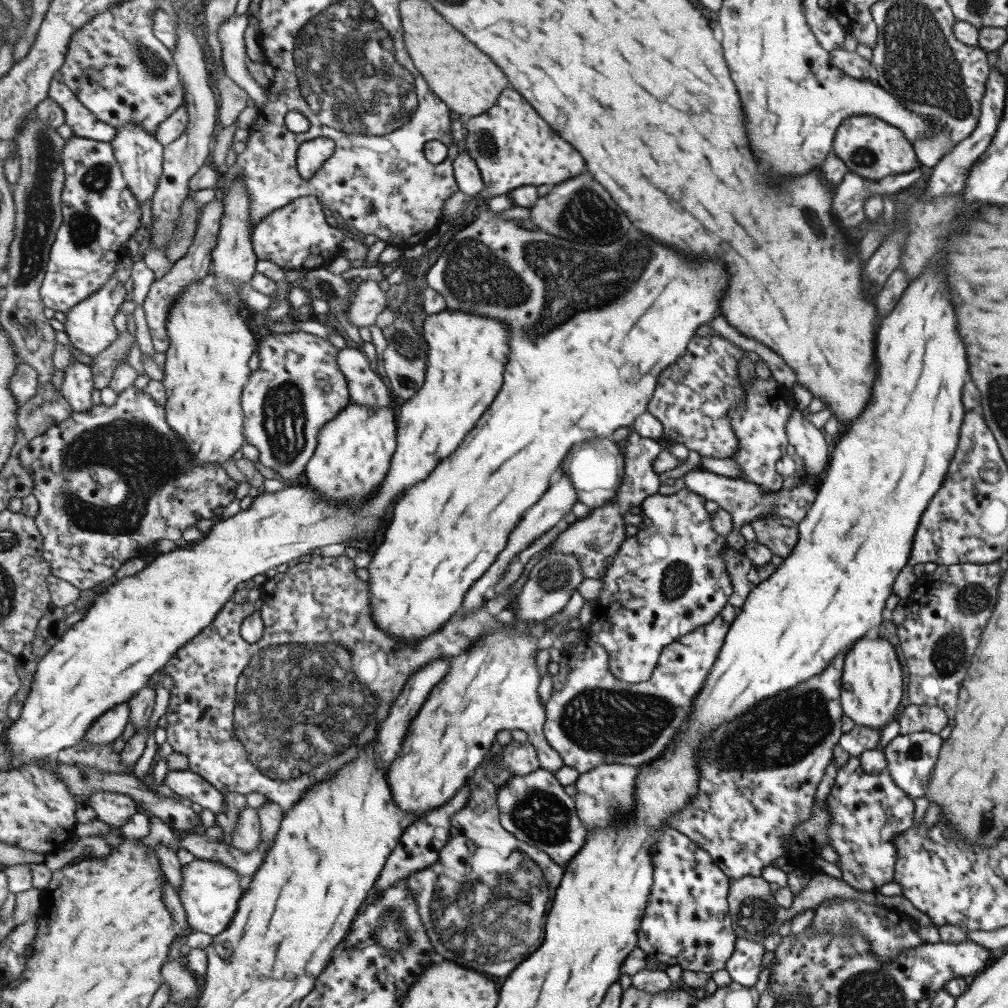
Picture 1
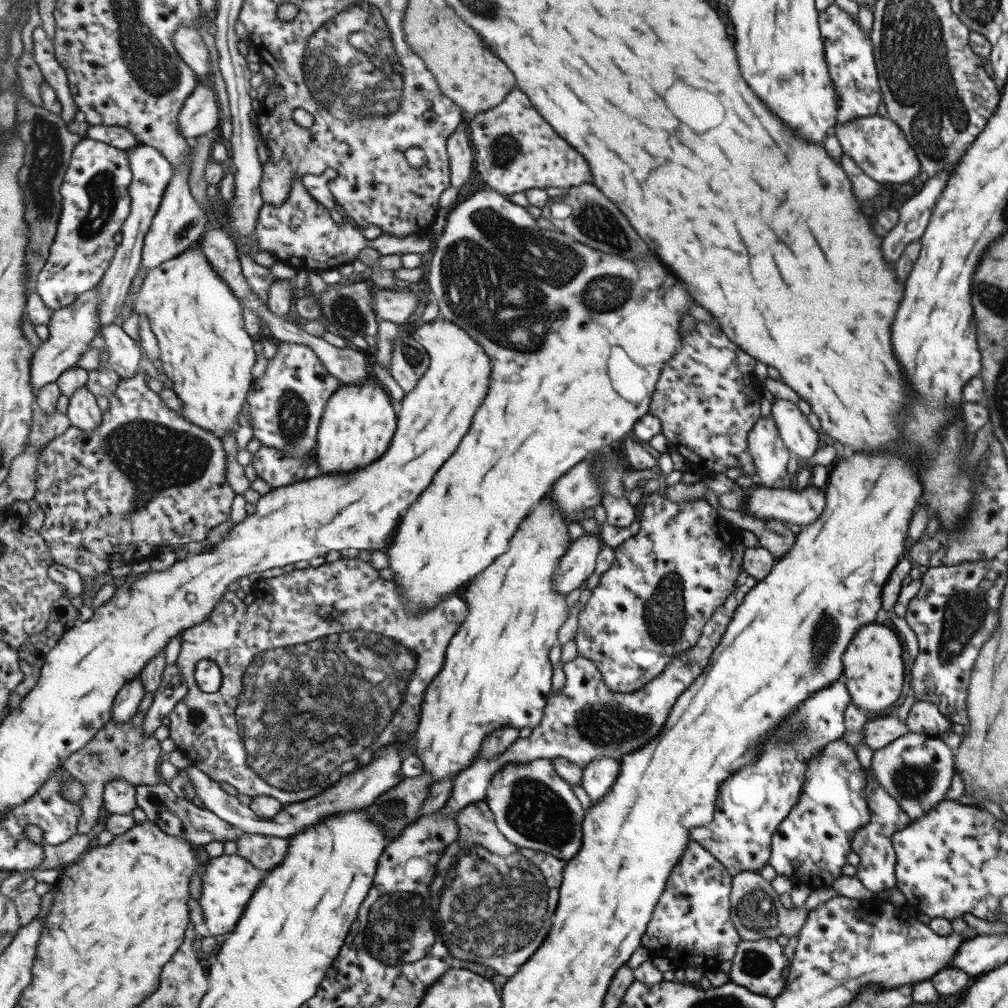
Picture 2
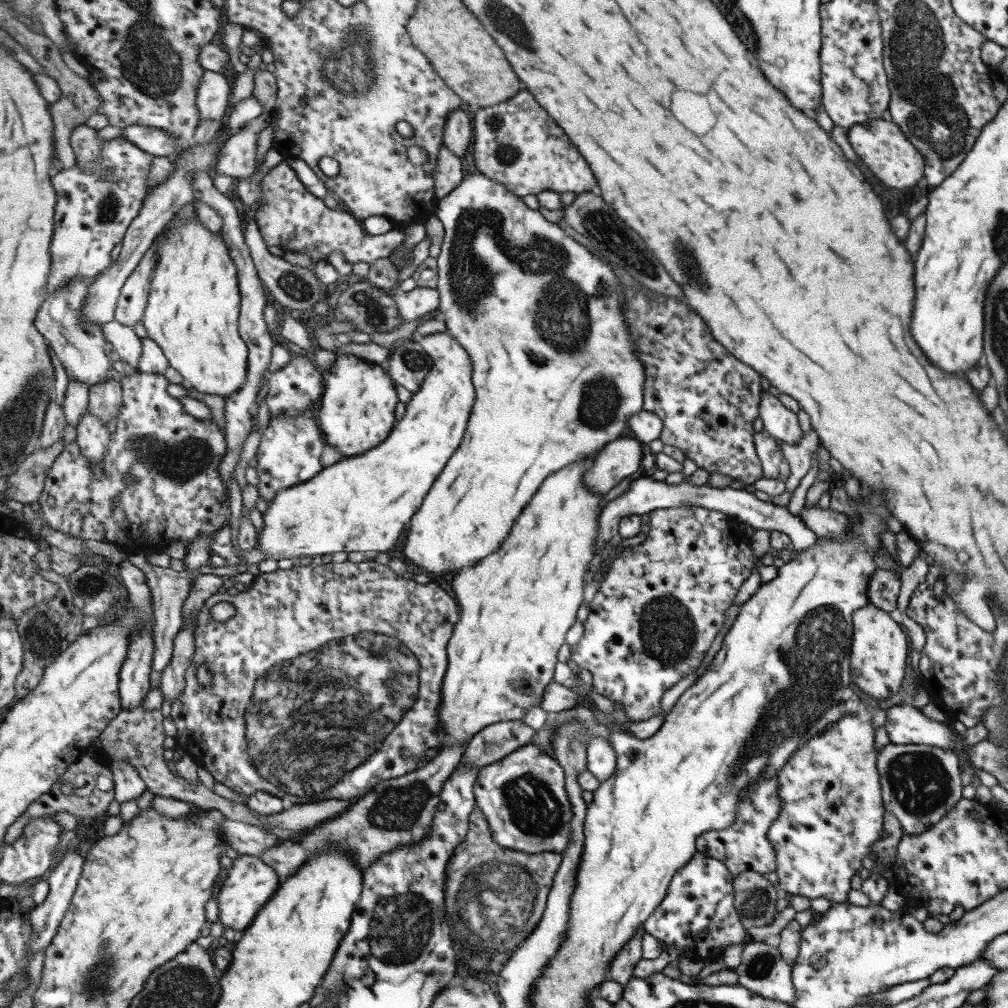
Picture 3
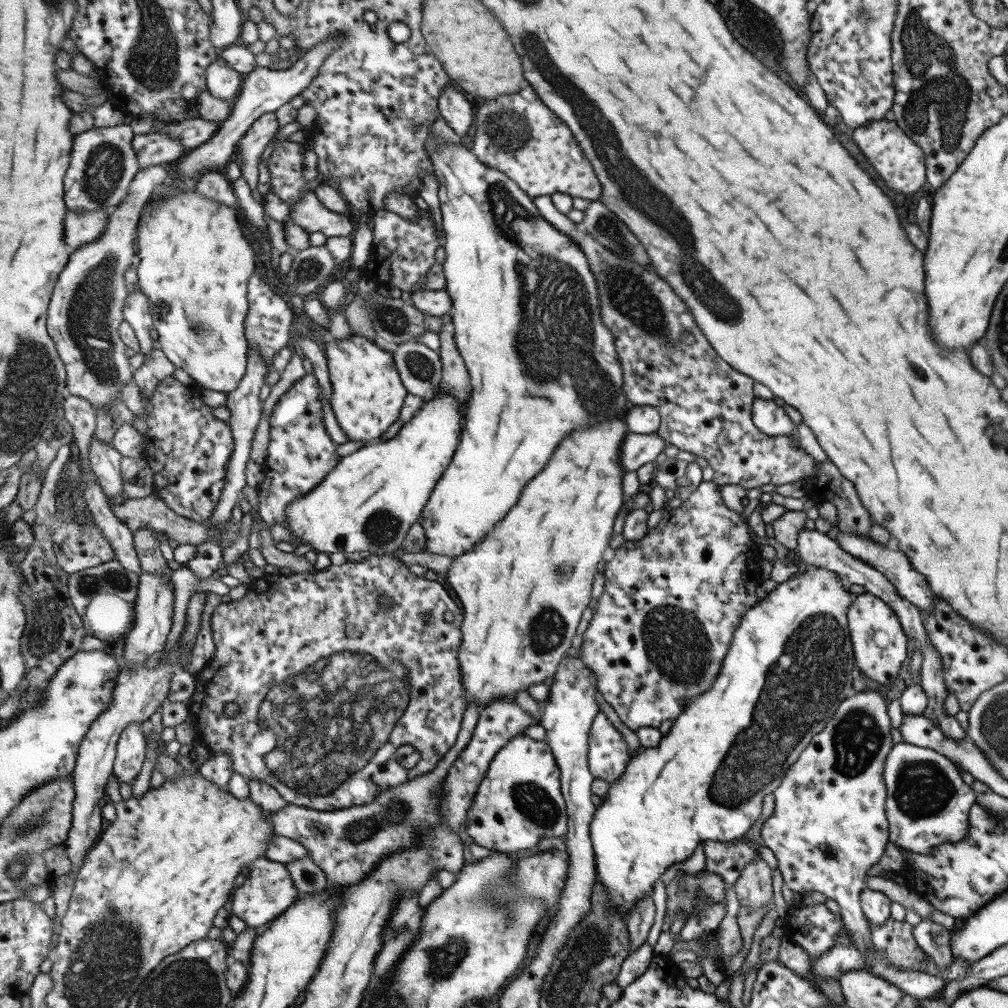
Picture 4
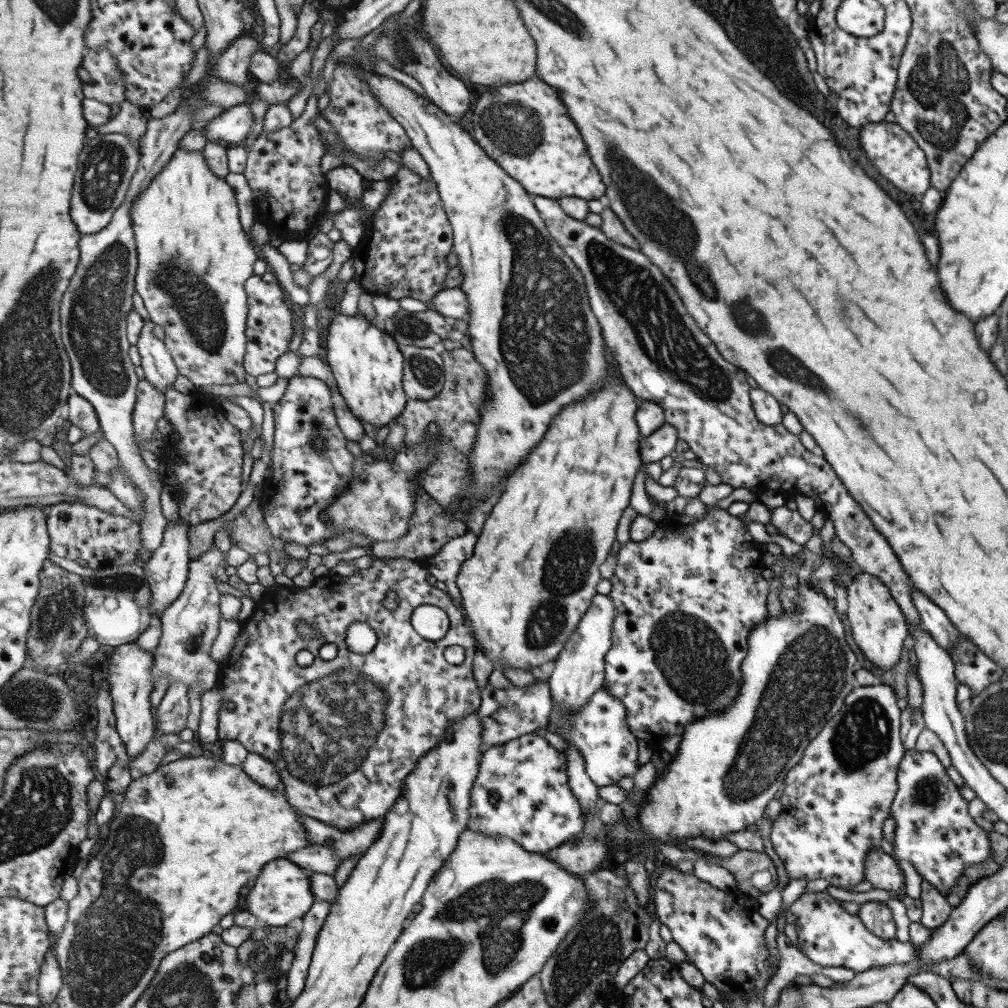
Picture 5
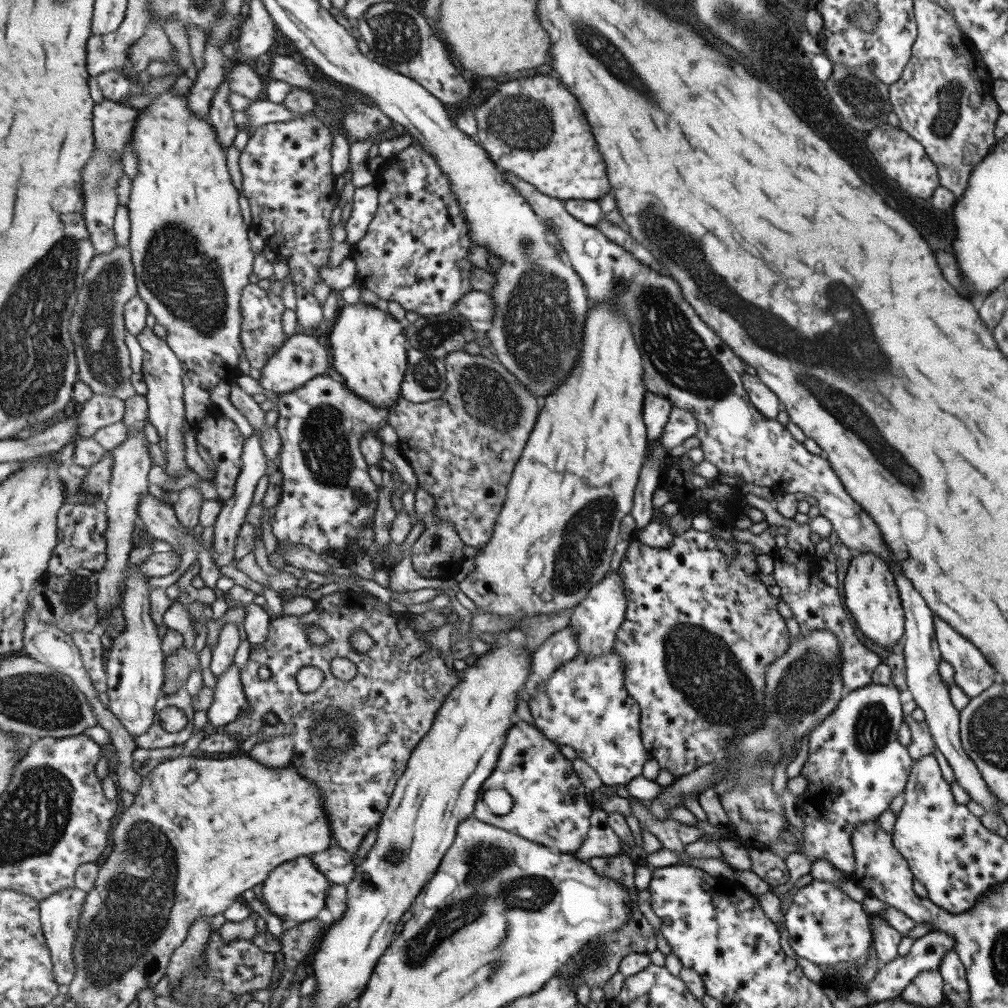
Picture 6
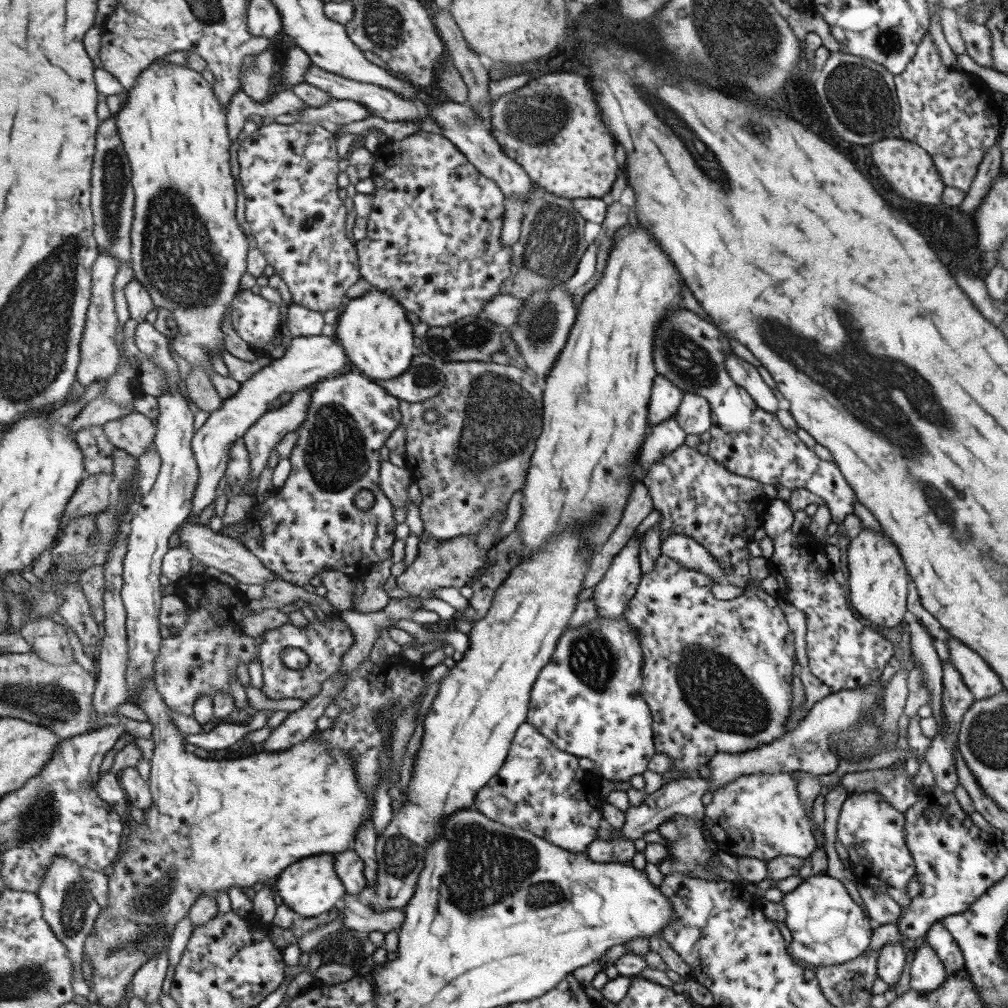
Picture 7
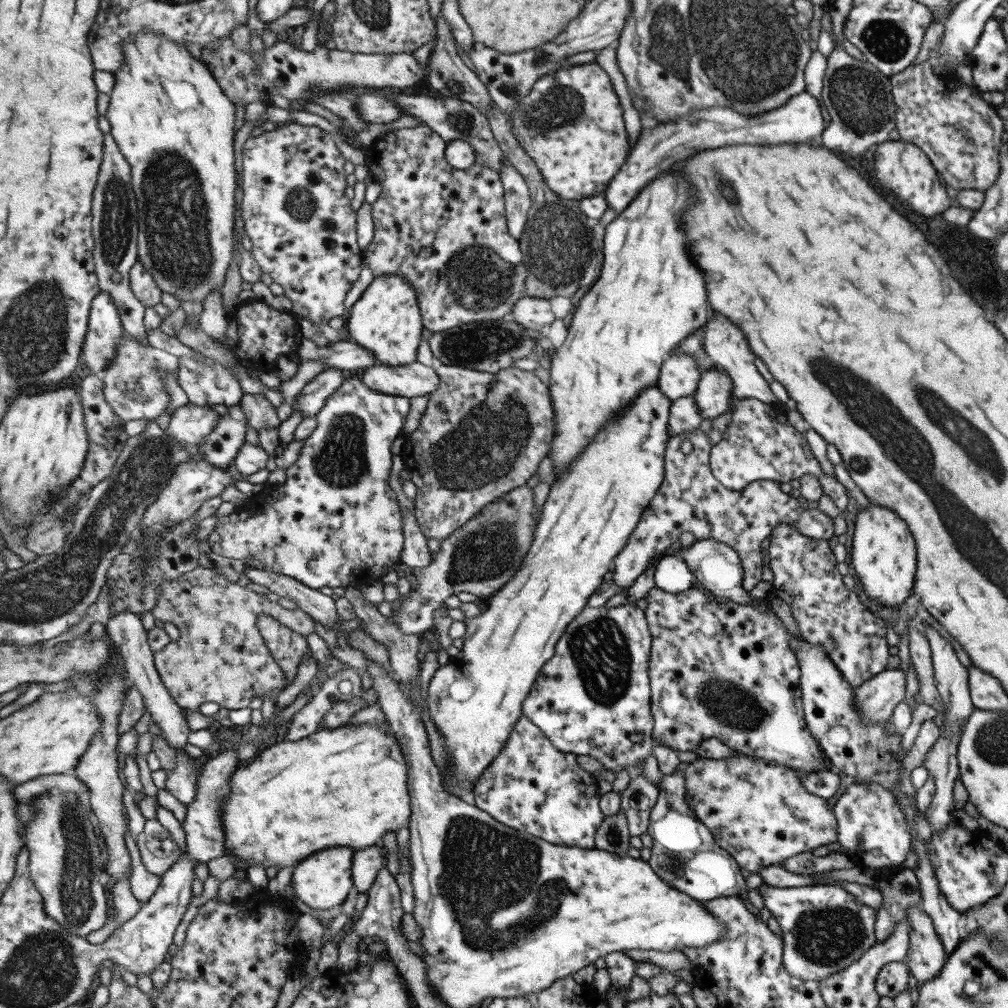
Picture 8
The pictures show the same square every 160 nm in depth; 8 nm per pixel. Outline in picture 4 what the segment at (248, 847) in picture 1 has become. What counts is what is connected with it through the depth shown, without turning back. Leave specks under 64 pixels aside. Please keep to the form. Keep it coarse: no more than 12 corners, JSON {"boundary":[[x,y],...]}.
{"boundary":[[310,857],[285,865],[303,895],[321,893],[331,882]]}

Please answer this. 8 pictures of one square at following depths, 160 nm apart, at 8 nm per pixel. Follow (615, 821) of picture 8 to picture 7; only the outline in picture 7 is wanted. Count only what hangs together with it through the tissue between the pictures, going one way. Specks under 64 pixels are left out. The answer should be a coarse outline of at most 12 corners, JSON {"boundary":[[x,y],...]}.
{"boundary":[[620,829],[586,848],[591,861],[625,862],[636,850]]}

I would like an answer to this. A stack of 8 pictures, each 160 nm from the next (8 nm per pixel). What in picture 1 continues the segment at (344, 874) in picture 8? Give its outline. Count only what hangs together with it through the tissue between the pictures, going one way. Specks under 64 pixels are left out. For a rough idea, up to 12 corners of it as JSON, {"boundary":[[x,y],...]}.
{"boundary":[[198,859],[179,895],[195,931],[225,932],[244,892],[241,875]]}

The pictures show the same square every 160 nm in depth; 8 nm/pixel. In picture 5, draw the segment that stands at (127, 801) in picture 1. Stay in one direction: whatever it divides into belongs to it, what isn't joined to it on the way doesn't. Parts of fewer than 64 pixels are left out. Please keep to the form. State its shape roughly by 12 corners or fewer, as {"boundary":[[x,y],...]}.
{"boundary":[[115,648],[109,692],[131,759],[155,739],[155,655]]}

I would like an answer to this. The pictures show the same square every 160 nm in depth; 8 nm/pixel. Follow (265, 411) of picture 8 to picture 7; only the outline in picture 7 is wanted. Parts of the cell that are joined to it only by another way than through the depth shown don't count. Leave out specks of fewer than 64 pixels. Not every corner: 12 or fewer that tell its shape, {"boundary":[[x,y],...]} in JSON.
{"boundary":[[315,385],[267,410],[245,433],[250,478],[259,480],[287,434],[305,422]]}

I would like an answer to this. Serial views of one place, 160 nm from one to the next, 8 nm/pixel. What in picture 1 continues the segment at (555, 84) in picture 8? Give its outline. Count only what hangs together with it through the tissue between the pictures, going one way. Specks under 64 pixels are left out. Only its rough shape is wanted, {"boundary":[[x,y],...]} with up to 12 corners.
{"boundary":[[512,86],[466,118],[486,200],[561,184],[583,156]]}

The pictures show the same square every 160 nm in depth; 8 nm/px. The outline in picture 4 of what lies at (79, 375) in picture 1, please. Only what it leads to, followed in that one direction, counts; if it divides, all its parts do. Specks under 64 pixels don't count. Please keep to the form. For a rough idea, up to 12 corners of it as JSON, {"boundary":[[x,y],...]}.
{"boundary":[[95,435],[89,451],[98,482],[122,495],[123,454]]}

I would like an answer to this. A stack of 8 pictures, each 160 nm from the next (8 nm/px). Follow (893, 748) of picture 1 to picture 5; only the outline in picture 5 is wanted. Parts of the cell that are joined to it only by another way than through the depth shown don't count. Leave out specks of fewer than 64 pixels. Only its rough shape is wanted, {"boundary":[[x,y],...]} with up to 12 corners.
{"boundary":[[906,749],[893,854],[942,895],[991,857],[932,752]]}

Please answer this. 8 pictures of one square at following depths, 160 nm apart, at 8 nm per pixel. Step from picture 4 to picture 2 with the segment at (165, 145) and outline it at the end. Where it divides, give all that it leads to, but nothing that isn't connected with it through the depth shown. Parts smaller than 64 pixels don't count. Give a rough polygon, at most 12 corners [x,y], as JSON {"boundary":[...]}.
{"boundary":[[84,138],[36,299],[94,290],[132,209],[130,151]]}

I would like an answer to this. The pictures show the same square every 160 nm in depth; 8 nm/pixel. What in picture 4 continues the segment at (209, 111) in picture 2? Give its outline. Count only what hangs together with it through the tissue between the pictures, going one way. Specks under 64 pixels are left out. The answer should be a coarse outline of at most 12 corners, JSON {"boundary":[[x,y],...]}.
{"boundary":[[219,58],[207,69],[208,91],[234,102],[243,73]]}

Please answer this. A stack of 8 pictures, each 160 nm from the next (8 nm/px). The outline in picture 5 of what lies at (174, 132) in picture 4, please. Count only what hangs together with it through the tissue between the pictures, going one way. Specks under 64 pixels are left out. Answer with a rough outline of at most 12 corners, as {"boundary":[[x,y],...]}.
{"boundary":[[252,101],[227,109],[203,129],[208,141],[243,144],[262,119]]}

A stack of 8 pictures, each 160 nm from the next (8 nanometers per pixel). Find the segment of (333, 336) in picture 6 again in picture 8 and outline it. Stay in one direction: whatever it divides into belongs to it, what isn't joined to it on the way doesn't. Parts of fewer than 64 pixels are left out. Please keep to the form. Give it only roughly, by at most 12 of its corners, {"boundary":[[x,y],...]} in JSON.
{"boundary":[[375,277],[352,306],[351,340],[378,364],[417,360],[416,290]]}

